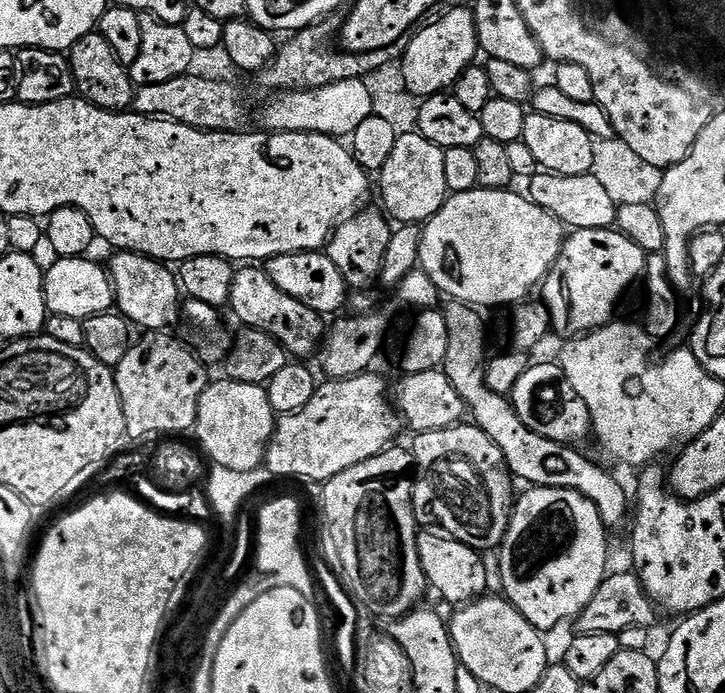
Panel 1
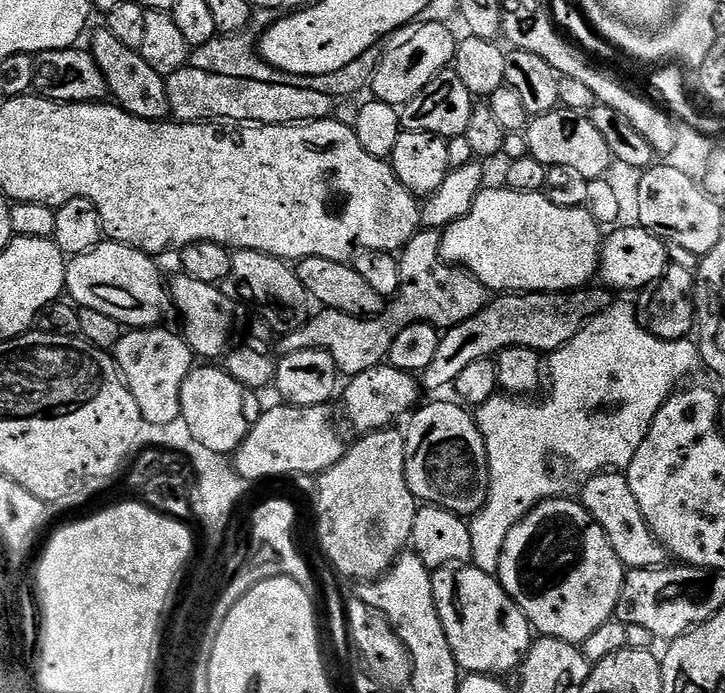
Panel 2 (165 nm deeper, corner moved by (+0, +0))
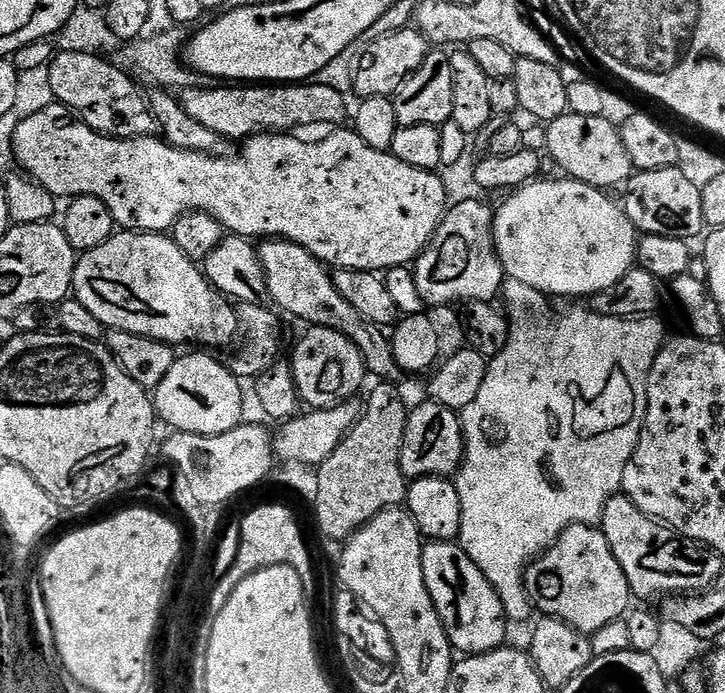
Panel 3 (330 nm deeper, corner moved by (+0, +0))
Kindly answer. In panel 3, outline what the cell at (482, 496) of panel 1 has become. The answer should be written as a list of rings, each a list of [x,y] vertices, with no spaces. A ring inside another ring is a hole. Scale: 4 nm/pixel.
[[[425,399],[425,404],[413,407],[408,413],[408,425],[404,435],[404,445],[400,451],[400,469],[405,477],[419,478],[421,476],[455,477],[464,463],[464,427],[460,425],[460,417],[446,406],[437,404],[435,400]]]

